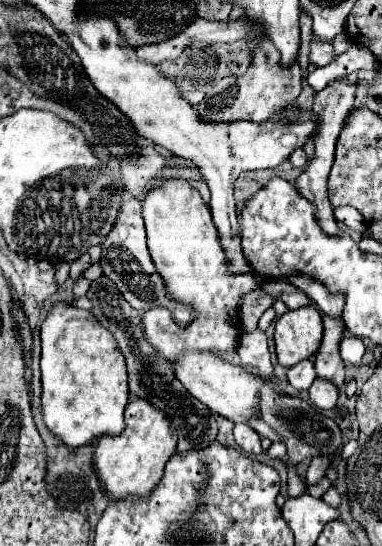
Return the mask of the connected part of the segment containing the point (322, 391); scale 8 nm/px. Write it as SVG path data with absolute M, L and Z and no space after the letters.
M317 378L311 388L309 388L309 398L311 402L321 408L321 410L329 410L335 406L337 402L337 396L339 396L339 390L335 384L331 384L329 380L323 380L323 378Z

